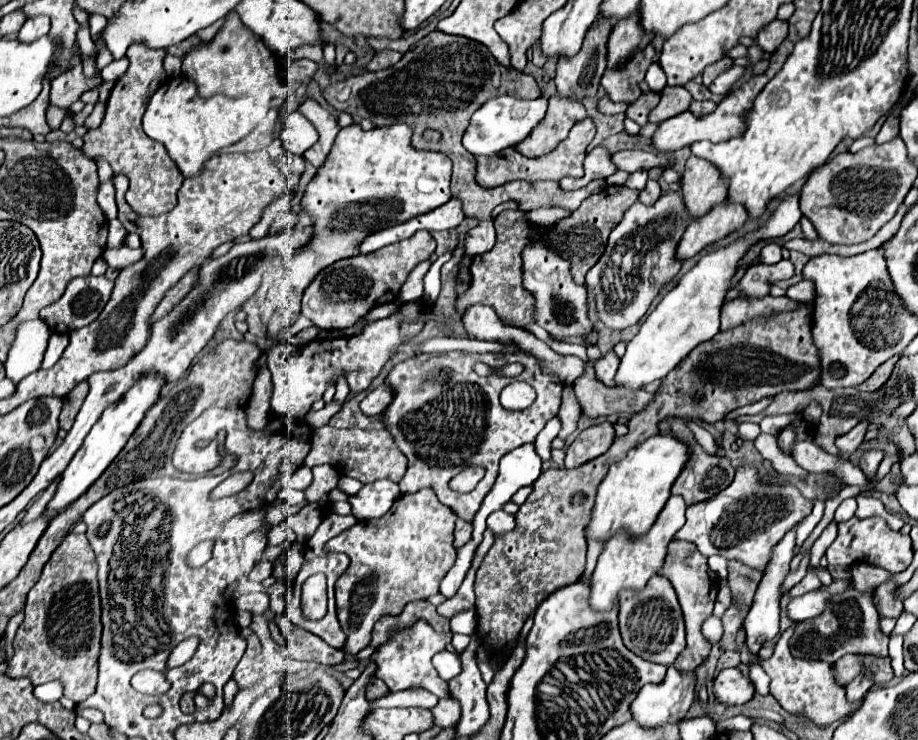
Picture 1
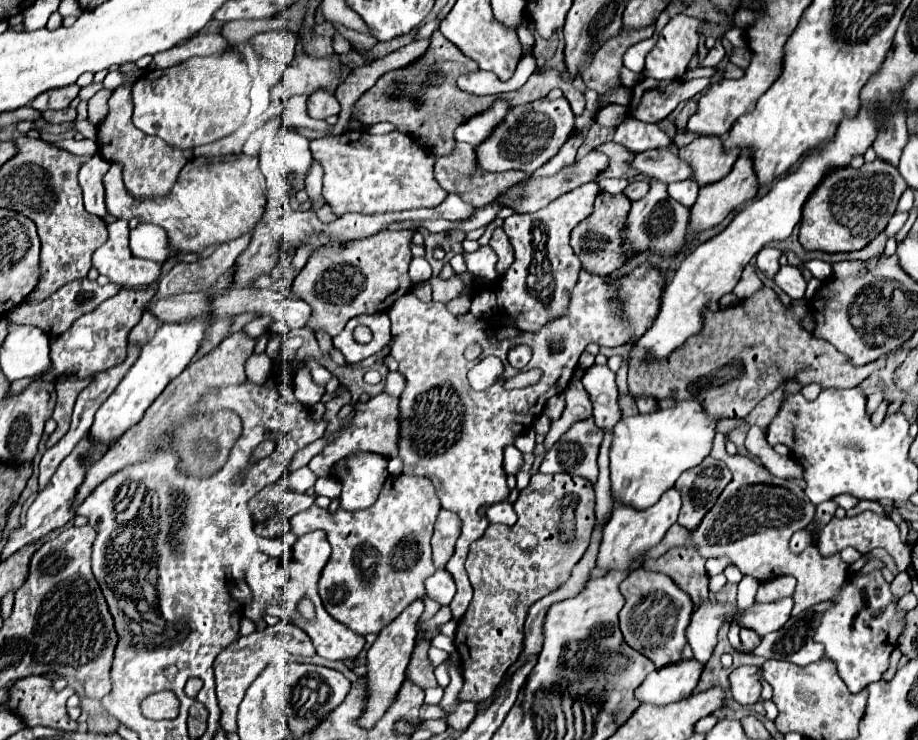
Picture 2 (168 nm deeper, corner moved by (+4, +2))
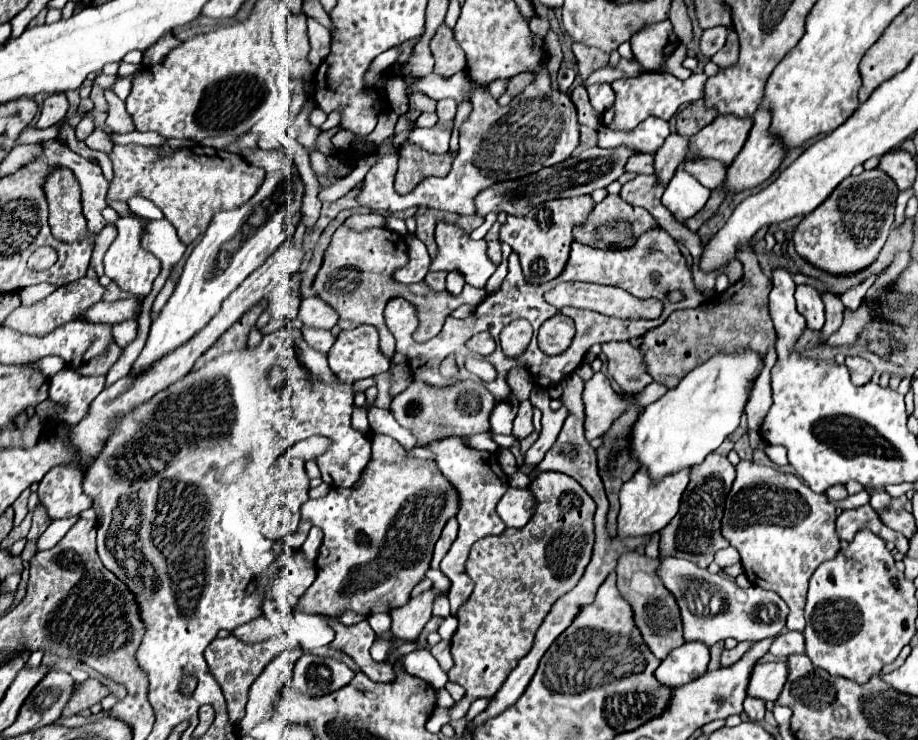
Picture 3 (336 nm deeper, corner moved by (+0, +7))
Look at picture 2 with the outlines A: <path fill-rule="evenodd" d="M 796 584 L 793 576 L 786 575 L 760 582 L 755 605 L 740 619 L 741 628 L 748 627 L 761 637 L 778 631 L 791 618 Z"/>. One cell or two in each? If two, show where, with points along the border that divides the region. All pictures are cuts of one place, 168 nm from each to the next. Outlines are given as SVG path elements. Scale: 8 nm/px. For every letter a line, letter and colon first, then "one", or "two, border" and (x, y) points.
A: two, border (790, 596), (764, 603), (755, 602)

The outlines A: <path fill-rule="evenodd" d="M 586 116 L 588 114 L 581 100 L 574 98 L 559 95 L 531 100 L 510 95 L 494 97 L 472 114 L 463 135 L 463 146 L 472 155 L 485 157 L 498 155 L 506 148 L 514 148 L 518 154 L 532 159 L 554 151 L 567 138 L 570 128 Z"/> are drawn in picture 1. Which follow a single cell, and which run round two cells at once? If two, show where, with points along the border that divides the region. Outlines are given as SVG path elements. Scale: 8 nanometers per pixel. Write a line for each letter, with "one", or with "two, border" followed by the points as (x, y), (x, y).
A: two, border (549, 99), (545, 115), (513, 147)

